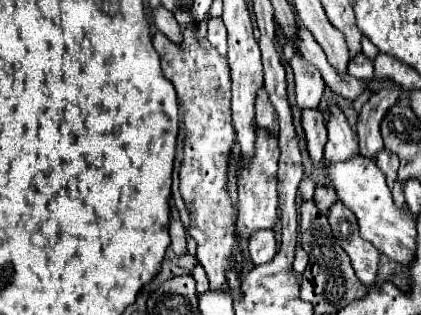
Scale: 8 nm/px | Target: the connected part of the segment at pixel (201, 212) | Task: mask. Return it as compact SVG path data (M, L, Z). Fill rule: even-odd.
M197 23L181 27L183 33L183 43L177 45L169 41L163 33L153 35L153 45L161 57L161 67L163 75L175 85L179 105L181 105L181 129L185 131L183 135L183 161L179 169L181 177L181 195L187 203L187 209L191 213L191 237L197 241L197 259L205 267L205 273L209 277L211 289L221 289L229 291L225 271L231 265L231 259L235 259L237 239L235 239L235 219L237 219L237 209L231 203L229 195L229 155L231 147L235 143L235 129L231 125L231 77L229 77L229 63L225 57L217 53L215 47L207 39L197 39Z

